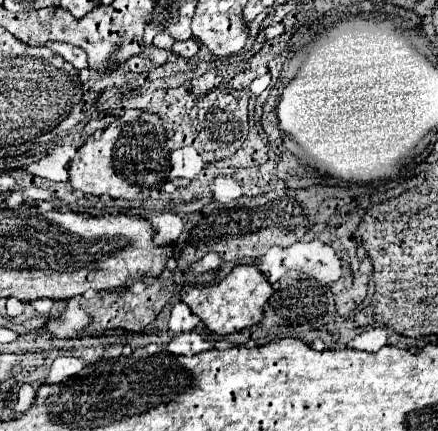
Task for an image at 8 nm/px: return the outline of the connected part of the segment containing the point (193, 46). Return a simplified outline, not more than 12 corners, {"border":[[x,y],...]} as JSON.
{"border":[[198,39],[176,41],[172,51],[176,55],[190,59],[198,53]]}

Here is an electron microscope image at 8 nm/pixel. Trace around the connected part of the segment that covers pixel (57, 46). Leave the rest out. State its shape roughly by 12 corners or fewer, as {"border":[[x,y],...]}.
{"border":[[58,41],[46,43],[76,69],[86,69],[86,53],[80,47]]}

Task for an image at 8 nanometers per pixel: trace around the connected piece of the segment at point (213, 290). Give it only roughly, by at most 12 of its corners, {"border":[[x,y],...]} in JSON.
{"border":[[254,265],[180,299],[218,335],[256,325],[272,285]]}

